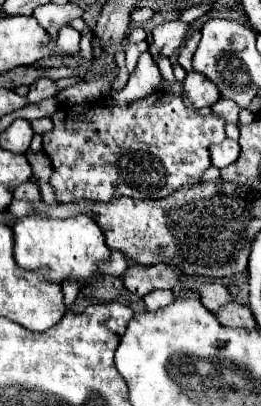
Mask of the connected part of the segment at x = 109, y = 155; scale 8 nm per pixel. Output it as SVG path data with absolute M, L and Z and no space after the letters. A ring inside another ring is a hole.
M156 91L144 99L138 99L134 103L124 103L124 105L106 105L106 103L96 103L92 105L92 109L88 105L62 105L52 117L52 123L54 123L54 129L44 133L44 153L50 157L52 161L52 177L50 177L50 185L54 187L54 193L56 193L56 199L58 203L72 203L72 201L78 201L78 199L92 199L92 201L112 201L112 199L118 199L122 195L126 197L134 197L134 199L162 199L162 197L168 197L172 191L180 189L182 185L186 185L190 181L192 183L198 183L202 173L212 165L210 163L210 155L208 155L208 147L212 143L220 143L226 139L226 133L224 133L224 127L226 127L226 121L212 113L208 117L200 115L196 109L186 109L186 105L182 103L182 97L172 97L164 91Z

